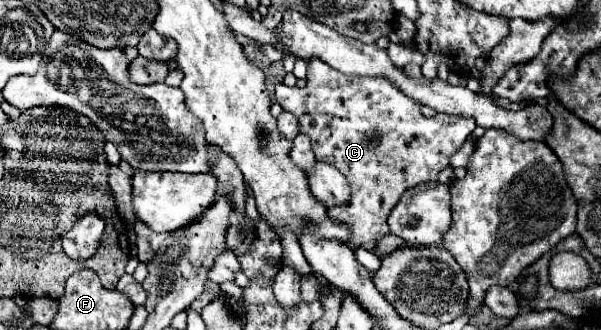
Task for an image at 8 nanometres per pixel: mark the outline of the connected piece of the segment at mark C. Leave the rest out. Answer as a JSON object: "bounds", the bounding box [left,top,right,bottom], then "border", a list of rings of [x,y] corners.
{"bounds":[276,59,476,247],"border":[[[320,59],[308,63],[308,85],[304,89],[286,87],[284,83],[276,85],[276,103],[284,111],[290,111],[298,117],[302,125],[300,131],[310,135],[312,139],[312,151],[316,159],[334,165],[338,171],[342,171],[342,175],[346,175],[350,183],[350,203],[342,207],[330,207],[328,215],[350,225],[352,247],[362,247],[390,233],[386,219],[394,205],[400,201],[402,193],[420,183],[436,181],[438,173],[448,165],[448,157],[452,157],[456,149],[476,129],[474,119],[458,115],[436,113],[434,117],[426,119],[420,113],[420,103],[400,93],[390,81],[376,77],[344,75],[340,71],[334,71]]]}

